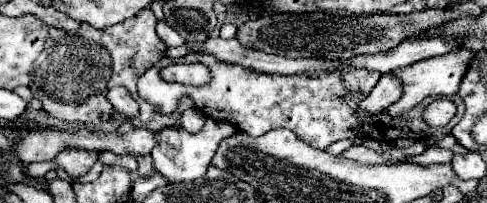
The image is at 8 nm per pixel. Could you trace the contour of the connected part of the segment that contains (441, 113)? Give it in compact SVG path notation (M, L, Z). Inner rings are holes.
M437 99L425 109L423 119L429 125L445 125L451 121L453 115L455 115L455 105L449 99Z

